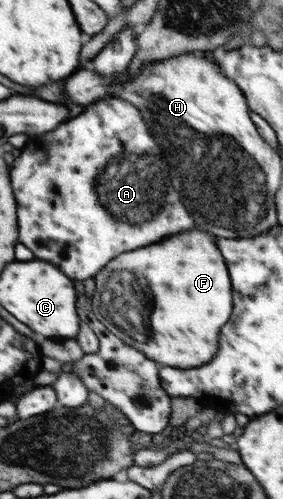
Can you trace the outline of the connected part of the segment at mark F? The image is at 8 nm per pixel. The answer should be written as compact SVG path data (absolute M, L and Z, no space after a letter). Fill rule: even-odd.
M198 228L198 231L186 231L162 243L154 243L150 247L120 253L96 274L96 288L91 303L94 315L108 331L130 347L144 353L148 359L160 363L160 367L178 367L178 369L200 367L208 363L220 347L218 335L232 311L232 289L226 263L216 243L208 235L210 234ZM140 313L144 319L138 327L136 321L140 319Z

